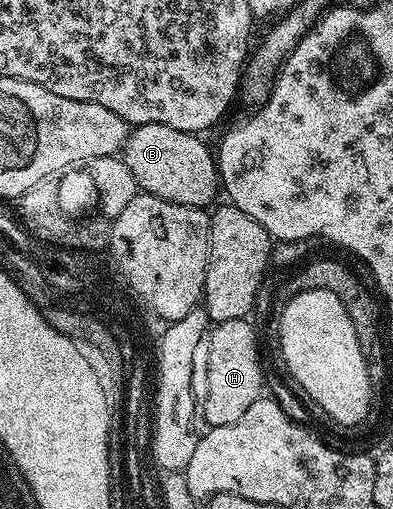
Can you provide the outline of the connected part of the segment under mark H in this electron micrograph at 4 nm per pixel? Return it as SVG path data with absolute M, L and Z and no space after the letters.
M228 319L219 321L210 330L210 346L208 347L208 395L204 395L204 419L207 426L227 425L236 423L242 418L244 411L252 407L259 397L263 396L262 389L262 357L258 354L258 337L254 334L251 322L246 319Z

